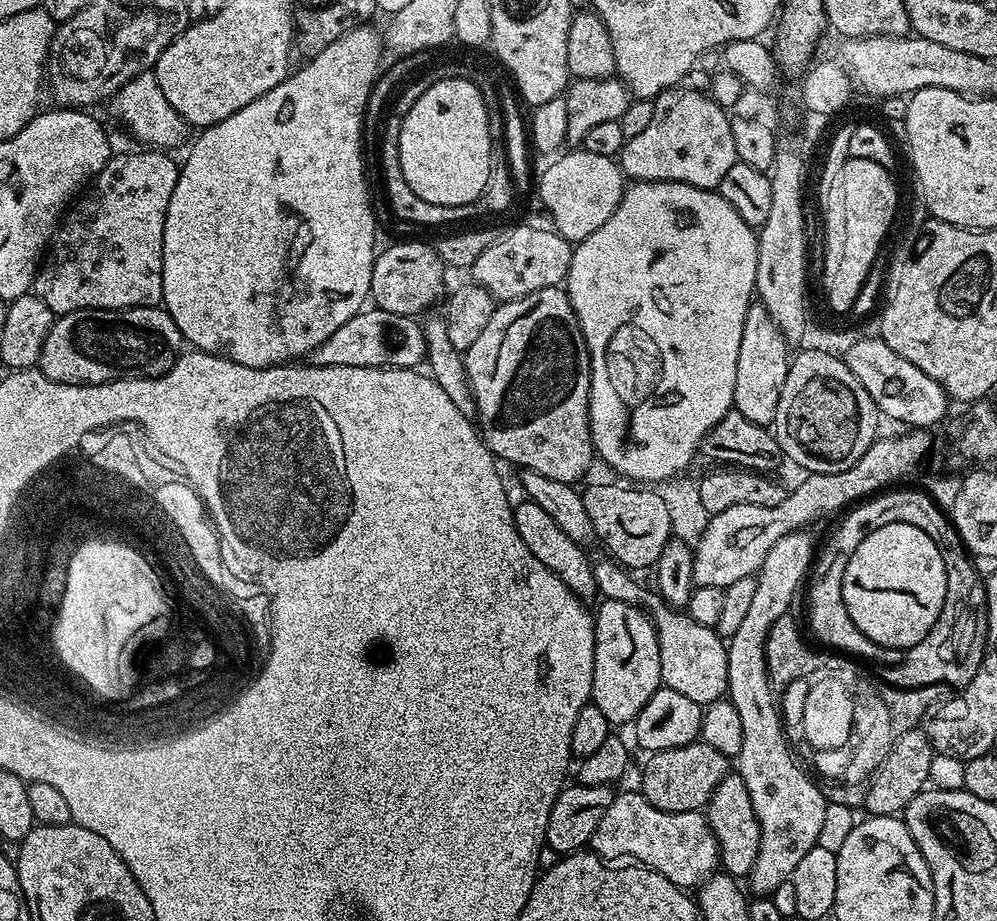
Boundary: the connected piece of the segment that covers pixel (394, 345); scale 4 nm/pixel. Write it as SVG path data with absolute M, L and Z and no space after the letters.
M375 306L361 310L350 318L350 322L338 326L322 346L314 346L306 360L311 367L366 366L367 368L411 368L419 369L425 363L428 343L419 319L402 314L390 314Z

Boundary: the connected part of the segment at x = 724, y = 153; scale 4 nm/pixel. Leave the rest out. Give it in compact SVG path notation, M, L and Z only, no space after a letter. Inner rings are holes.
M685 86L665 88L652 101L654 114L638 138L624 140L618 163L633 181L669 180L695 188L719 189L726 170L738 161L729 113L711 95L691 92Z

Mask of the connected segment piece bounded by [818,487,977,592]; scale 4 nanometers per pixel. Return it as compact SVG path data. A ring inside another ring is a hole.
M899 488L881 491L863 502L849 507L839 517L839 519L841 518L840 524L836 524L827 533L826 539L818 548L818 551L822 554L830 554L824 564L819 562L820 570L826 570L826 572L832 570L832 568L838 570L838 574L834 574L834 572L828 574L832 578L822 580L822 584L820 584L822 590L826 590L828 586L836 588L836 584L832 584L832 582L834 582L836 576L838 576L838 580L842 580L846 574L846 562L850 562L850 554L854 554L854 550L858 550L858 542L862 542L862 538L866 538L866 534L878 530L878 526L890 526L890 522L906 522L910 526L918 526L918 530L926 530L926 534L930 534L934 538L934 542L942 554L944 565L946 566L946 576L952 576L952 588L950 591L968 592L969 588L972 588L972 576L977 569L974 564L971 564L973 561L970 559L969 553L966 551L960 537L957 536L956 529L952 527L949 517L932 501L931 495L927 491L915 492L912 488ZM836 536L844 536L844 538L838 538L838 542L836 542L838 544L838 554L836 554L838 558L834 562L832 546L834 546L834 538Z

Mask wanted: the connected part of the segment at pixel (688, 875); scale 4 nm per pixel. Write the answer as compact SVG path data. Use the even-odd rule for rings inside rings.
M639 790L616 795L610 810L602 814L602 822L594 830L590 848L605 862L620 862L616 860L625 856L628 859L625 861L660 872L685 890L699 889L717 871L720 862L720 847L703 811L663 812L650 806Z

